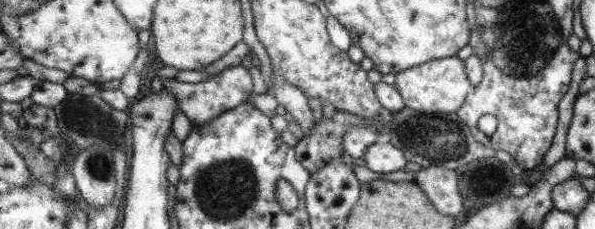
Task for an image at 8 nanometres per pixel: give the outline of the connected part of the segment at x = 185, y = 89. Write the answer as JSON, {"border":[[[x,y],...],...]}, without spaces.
{"border":[[[241,63],[236,67],[226,68],[201,83],[178,83],[175,80],[161,79],[162,86],[175,97],[179,113],[186,116],[192,125],[202,125],[248,101],[253,89],[247,68],[246,63]]]}

